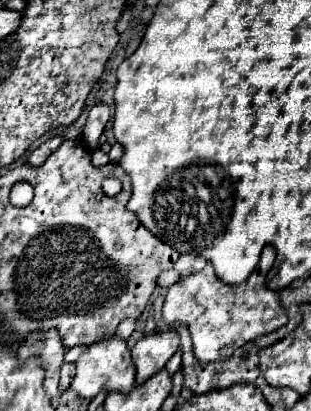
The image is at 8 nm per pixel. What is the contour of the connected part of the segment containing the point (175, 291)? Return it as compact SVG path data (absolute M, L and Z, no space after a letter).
M264 246L262 258L256 266L256 270L248 276L242 284L224 284L216 274L210 262L200 270L194 272L174 286L168 288L162 316L166 324L186 324L192 336L194 344L194 356L208 364L226 360L232 356L232 352L246 342L264 336L268 332L278 330L288 322L288 314L284 306L278 300L278 294L270 288L266 288L266 274L270 272L274 264L276 250L274 246Z

